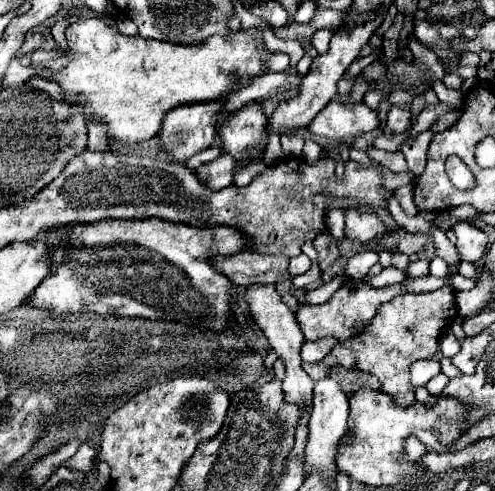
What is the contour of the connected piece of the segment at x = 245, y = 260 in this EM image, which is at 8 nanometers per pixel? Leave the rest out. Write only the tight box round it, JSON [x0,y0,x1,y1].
[212,251,288,287]

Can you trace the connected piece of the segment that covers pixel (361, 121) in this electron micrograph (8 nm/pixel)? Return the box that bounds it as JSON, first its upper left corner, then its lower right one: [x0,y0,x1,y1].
[308,99,378,143]

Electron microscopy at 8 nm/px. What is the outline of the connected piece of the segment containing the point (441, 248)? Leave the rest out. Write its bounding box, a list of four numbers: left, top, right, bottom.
[430,225,458,265]

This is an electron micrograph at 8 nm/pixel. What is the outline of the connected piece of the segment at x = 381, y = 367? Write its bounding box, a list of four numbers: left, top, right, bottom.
[310,285,456,407]

